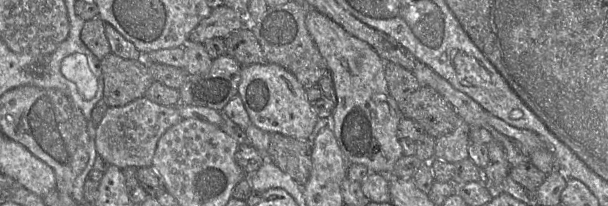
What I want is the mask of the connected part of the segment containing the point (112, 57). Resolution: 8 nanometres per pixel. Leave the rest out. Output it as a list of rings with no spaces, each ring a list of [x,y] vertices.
[[[113,53],[100,60],[103,75],[104,94],[109,107],[124,106],[145,96],[154,81],[149,63],[142,60],[123,59]]]

